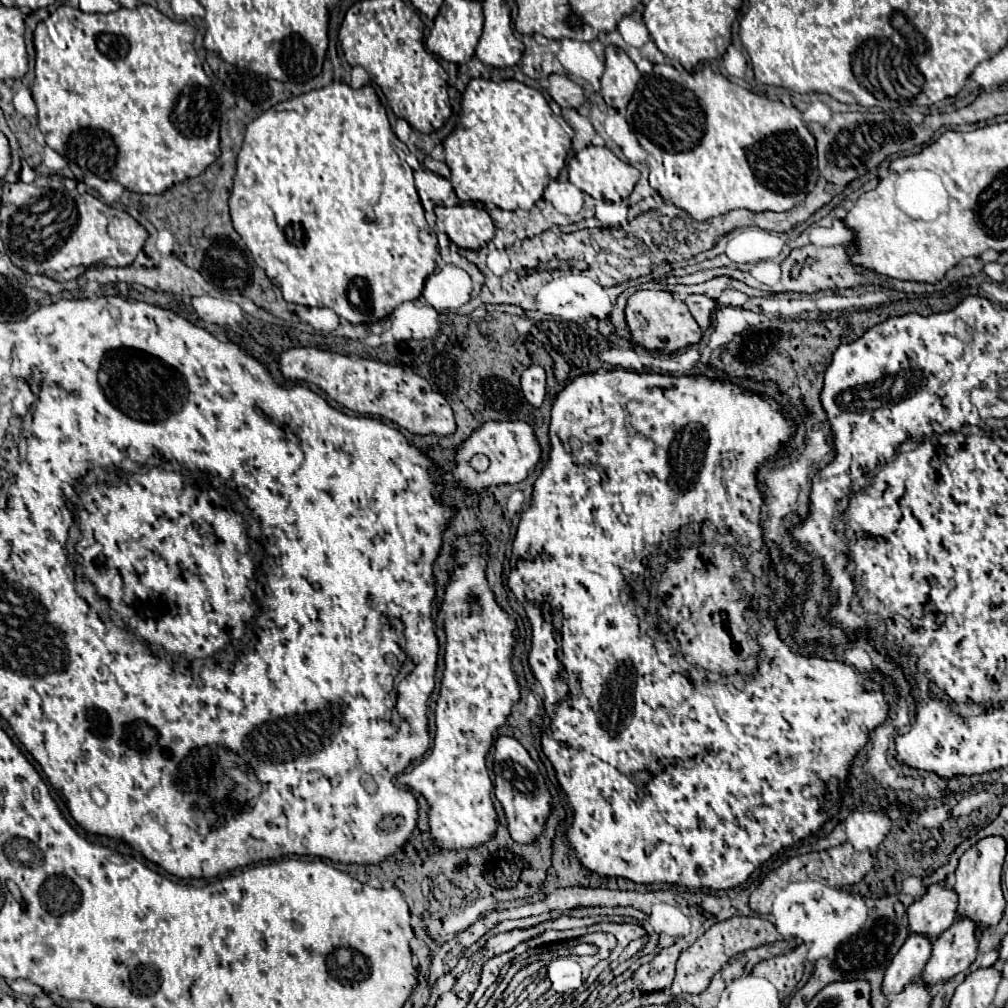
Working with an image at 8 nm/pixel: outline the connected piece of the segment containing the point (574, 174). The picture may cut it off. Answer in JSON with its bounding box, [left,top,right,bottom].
[567,147,639,201]

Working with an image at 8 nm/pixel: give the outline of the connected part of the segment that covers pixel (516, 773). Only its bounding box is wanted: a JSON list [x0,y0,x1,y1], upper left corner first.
[495,737,553,843]

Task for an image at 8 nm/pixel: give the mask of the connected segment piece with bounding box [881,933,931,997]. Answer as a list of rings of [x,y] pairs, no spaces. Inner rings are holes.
[[[911,933],[885,971],[881,987],[883,995],[885,997],[897,995],[909,983],[913,983],[921,975],[925,961],[929,961],[929,953],[931,953],[931,941],[925,941],[925,937],[917,937],[917,933]]]

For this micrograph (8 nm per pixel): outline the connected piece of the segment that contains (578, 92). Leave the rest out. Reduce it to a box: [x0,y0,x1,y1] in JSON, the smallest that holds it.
[549,75,585,109]

